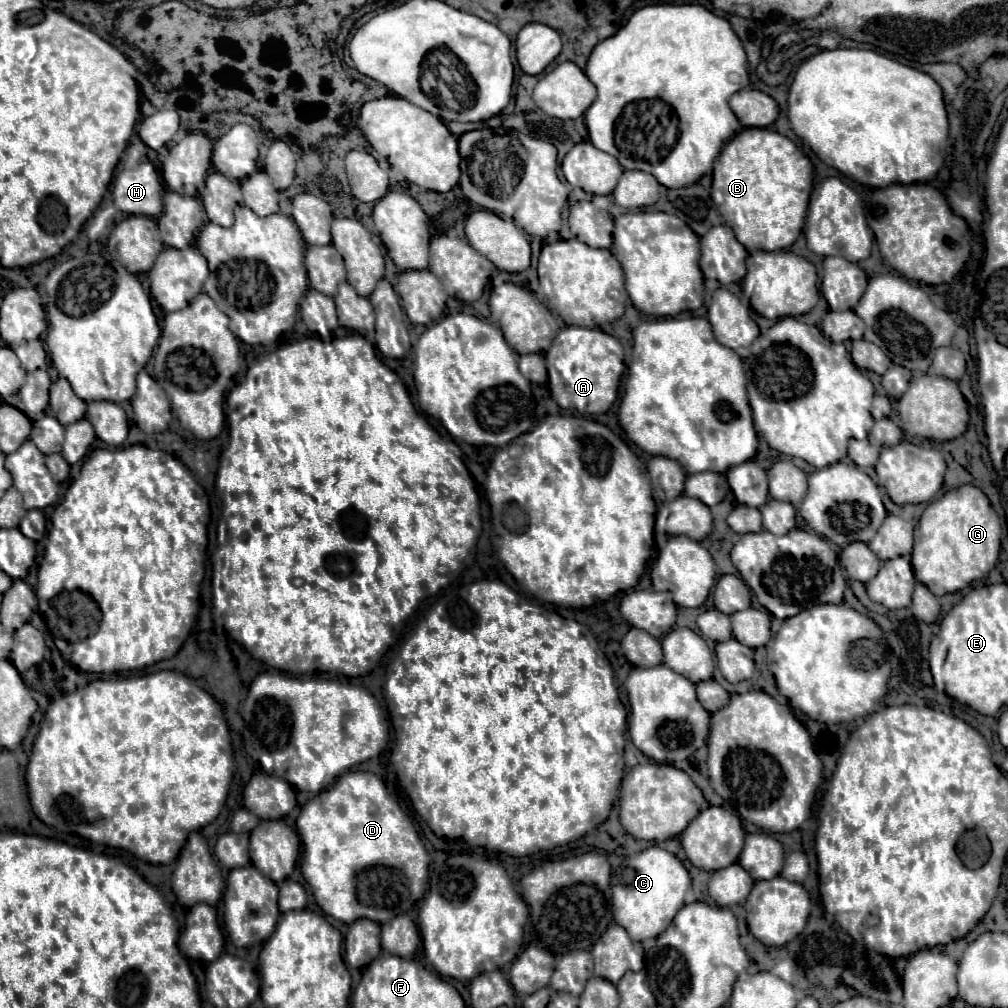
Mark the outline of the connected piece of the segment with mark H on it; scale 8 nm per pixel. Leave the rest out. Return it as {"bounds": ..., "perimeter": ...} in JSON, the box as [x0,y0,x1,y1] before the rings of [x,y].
{"bounds":[113,162,163,218],"perimeter":[[[143,162],[137,168],[121,170],[113,184],[113,202],[125,214],[157,218],[163,210],[161,182],[153,164]]]}

